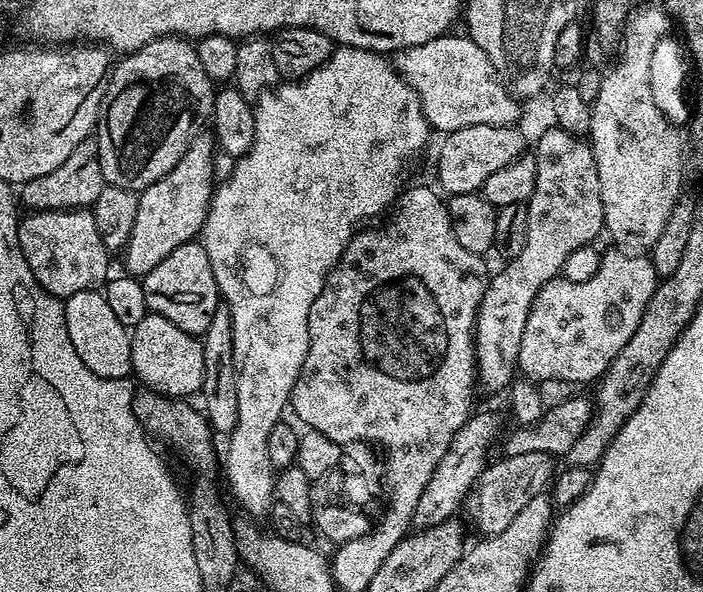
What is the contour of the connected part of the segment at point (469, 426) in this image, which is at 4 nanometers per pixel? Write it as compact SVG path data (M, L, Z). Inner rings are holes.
M473 411L468 421L454 434L454 442L442 454L442 462L434 466L434 474L430 474L430 482L426 482L426 490L422 490L422 498L418 498L418 506L412 515L412 528L423 530L433 528L442 522L453 519L456 511L461 511L462 505L467 501L469 492L476 486L476 479L483 474L490 463L488 451L492 443L501 435L500 420L492 412Z

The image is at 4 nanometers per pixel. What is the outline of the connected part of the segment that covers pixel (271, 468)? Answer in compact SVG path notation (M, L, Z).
M337 47L332 57L318 70L306 74L301 80L281 82L265 91L255 101L256 129L254 130L254 146L234 166L229 180L221 183L213 191L212 205L208 208L202 243L210 258L210 266L214 270L216 285L223 303L226 305L232 329L234 330L234 362L236 363L236 389L238 390L238 422L227 437L228 453L222 456L222 472L228 475L228 484L237 502L245 508L252 518L267 517L276 500L276 474L278 469L270 462L269 439L270 430L285 419L284 408L289 407L294 382L298 382L298 374L302 370L302 362L306 362L308 353L308 323L310 322L310 306L314 306L314 298L322 294L328 281L332 267L340 261L344 247L352 237L361 231L375 216L383 217L395 205L397 196L405 187L403 172L408 163L419 154L428 140L430 125L424 117L424 109L420 107L420 95L411 88L396 71L395 63L387 55L362 50L361 48Z

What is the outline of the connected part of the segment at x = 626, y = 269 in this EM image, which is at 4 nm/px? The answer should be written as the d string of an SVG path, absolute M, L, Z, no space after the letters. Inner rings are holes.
M628 250L605 251L600 257L598 274L586 282L570 282L557 278L546 282L534 298L530 314L526 318L526 330L522 334L519 371L533 382L561 380L564 384L584 384L603 376L610 362L630 342L630 334L638 330L642 314L654 294L658 277L651 259L644 254L633 254Z

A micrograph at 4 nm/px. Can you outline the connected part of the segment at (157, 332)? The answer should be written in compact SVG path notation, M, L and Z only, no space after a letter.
M149 312L138 322L138 326L131 329L132 337L132 371L135 379L141 380L145 389L160 393L163 396L175 398L192 398L192 395L199 393L204 387L204 346L197 337L186 334L186 330L178 330L170 318L162 318L157 312Z

